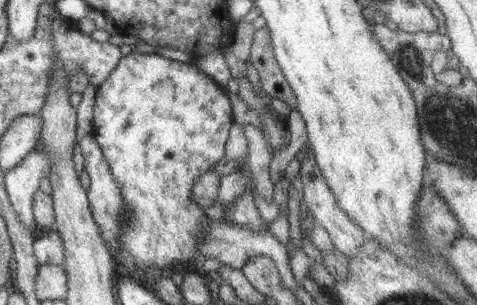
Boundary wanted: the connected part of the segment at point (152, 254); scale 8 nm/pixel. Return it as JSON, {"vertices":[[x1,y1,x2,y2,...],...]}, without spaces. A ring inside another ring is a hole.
{"vertices":[[135,51,123,55,118,65,112,70,108,79,101,83,95,95,93,105,93,120,91,134,102,148,103,156,109,165,110,174,112,175,116,185,119,186,121,196,127,201,127,217,123,223,123,231,118,240,122,243,122,248,114,252,114,259,117,264,119,273,132,276,138,279,142,276,141,271,150,270,147,277,150,278,157,272,165,272,169,274,174,270,174,263,182,263,188,261,191,257,196,256,197,243,201,235,207,230,209,218,204,213,204,207,198,207,192,199,192,185,207,171,214,169,216,163,225,156,225,147,229,138,229,131,233,124,233,111,229,97,225,94,223,88,208,74,200,71,194,63,186,63,178,60,168,59,158,54,138,53]]}

